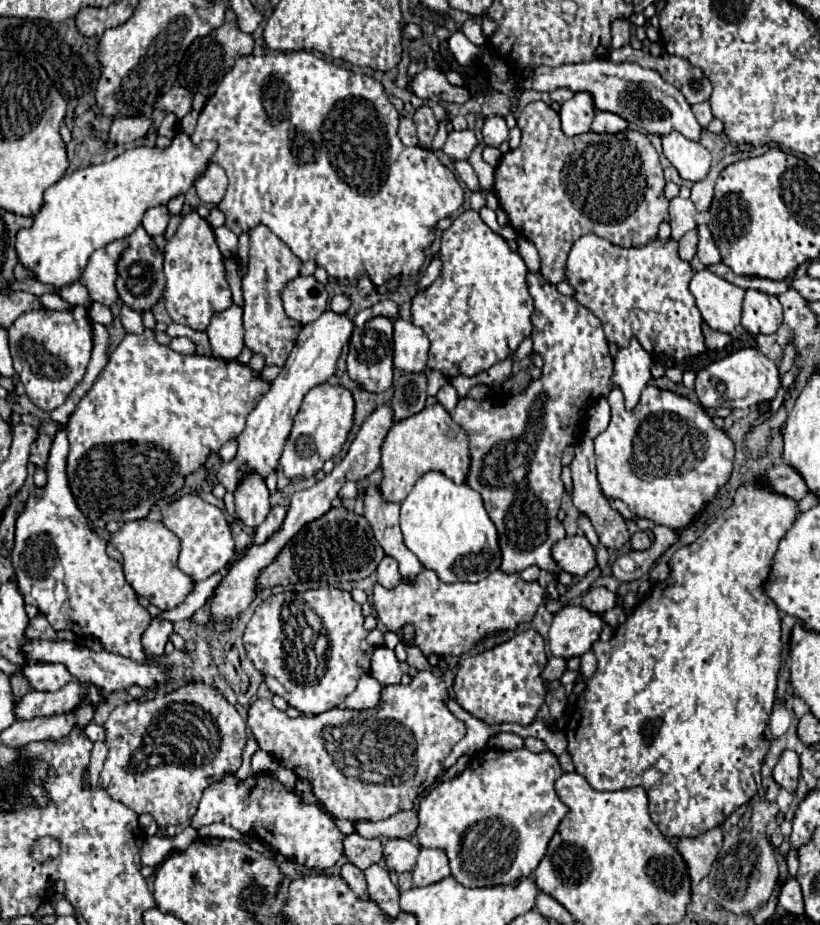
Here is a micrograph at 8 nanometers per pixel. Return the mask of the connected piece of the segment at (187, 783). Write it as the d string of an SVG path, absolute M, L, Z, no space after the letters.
M200 680L188 682L170 694L156 696L154 700L120 704L110 714L104 728L108 758L102 768L102 788L114 784L114 800L120 800L138 814L152 814L162 828L190 820L196 814L202 792L216 780L222 780L222 776L234 774L240 768L246 746L246 722L218 688Z

